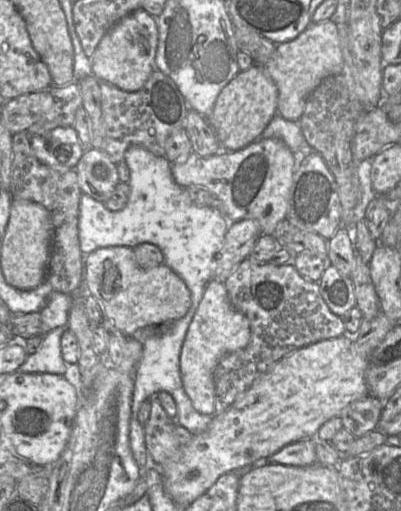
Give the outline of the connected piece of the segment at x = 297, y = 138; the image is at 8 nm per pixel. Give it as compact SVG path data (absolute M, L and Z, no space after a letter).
M279 114L271 119L268 126L255 141L265 138L282 140L294 153L298 167L301 161L312 151L304 138L299 120L289 121Z

